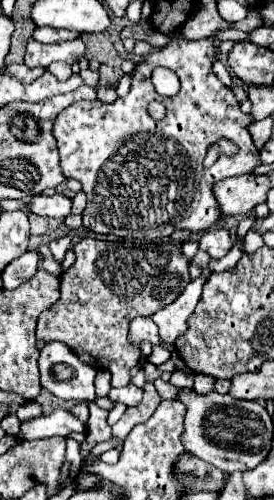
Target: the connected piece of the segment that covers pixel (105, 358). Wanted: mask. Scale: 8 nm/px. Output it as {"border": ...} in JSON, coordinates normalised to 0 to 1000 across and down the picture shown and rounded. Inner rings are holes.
{"border":[[[303,476],[274,492],[274,528],[223,552],[223,596],[142,632],[135,680],[150,684],[237,684],[303,724],[354,740],[398,740],[412,748],[405,772],[464,772],[478,752],[471,740],[507,728],[515,700],[471,680],[471,644],[500,632],[558,632],[609,608],[624,608],[668,576],[690,568],[690,520],[661,504],[653,488],[631,484],[383,484],[347,476]]]}

